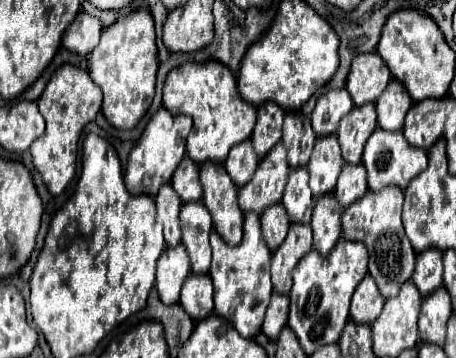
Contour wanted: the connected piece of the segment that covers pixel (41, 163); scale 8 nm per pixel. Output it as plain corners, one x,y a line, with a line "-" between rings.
64,64
50,78
44,94
38,100
40,114
46,120
46,132
34,140
30,146
30,154
36,170
40,172
50,194
58,196
66,190
66,186
76,176
76,156
78,156
78,140
88,122
96,118
102,104
102,90
92,82
90,74
78,66

